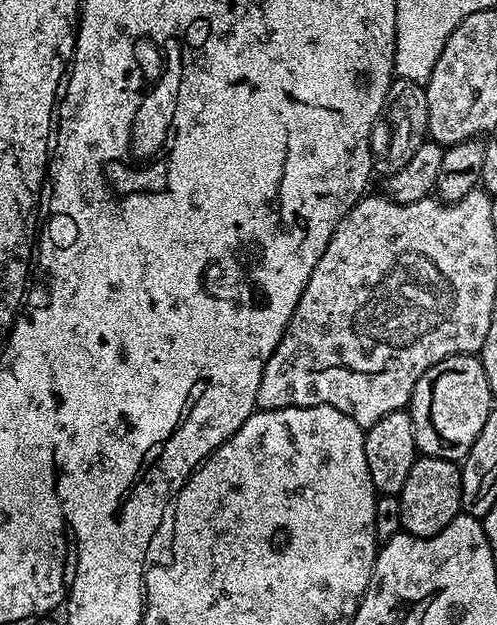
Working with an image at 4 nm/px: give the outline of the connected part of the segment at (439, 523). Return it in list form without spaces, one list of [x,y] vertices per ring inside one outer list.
[[[415,457],[398,503],[405,533],[415,534],[418,538],[439,534],[462,509],[462,471],[459,463],[443,458]]]

